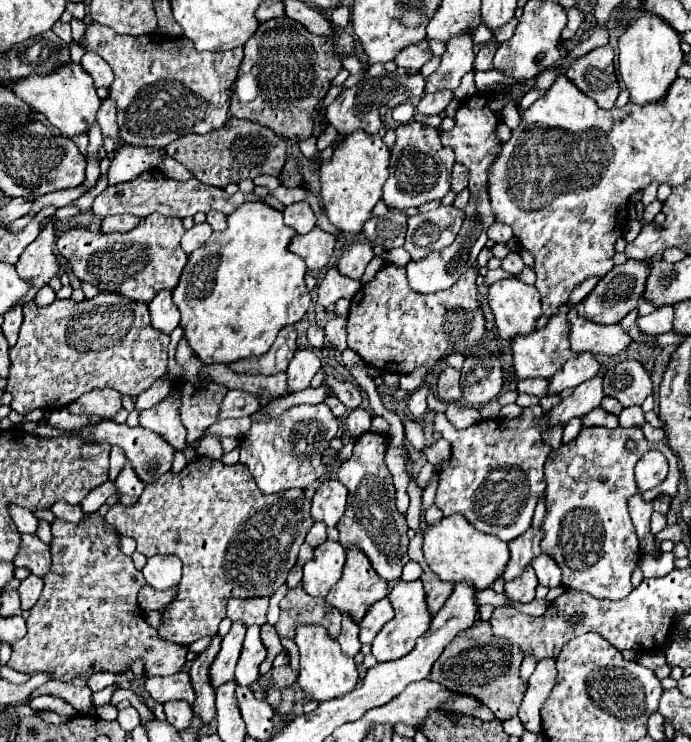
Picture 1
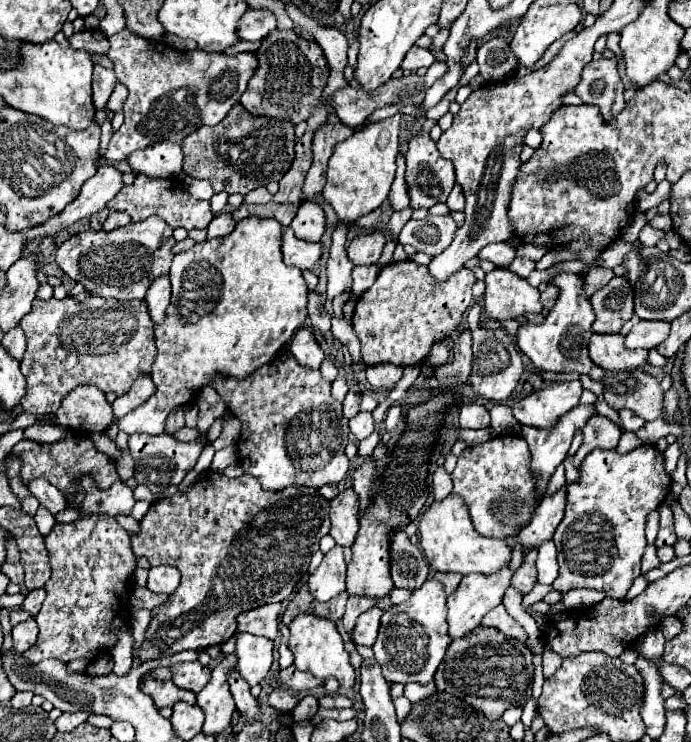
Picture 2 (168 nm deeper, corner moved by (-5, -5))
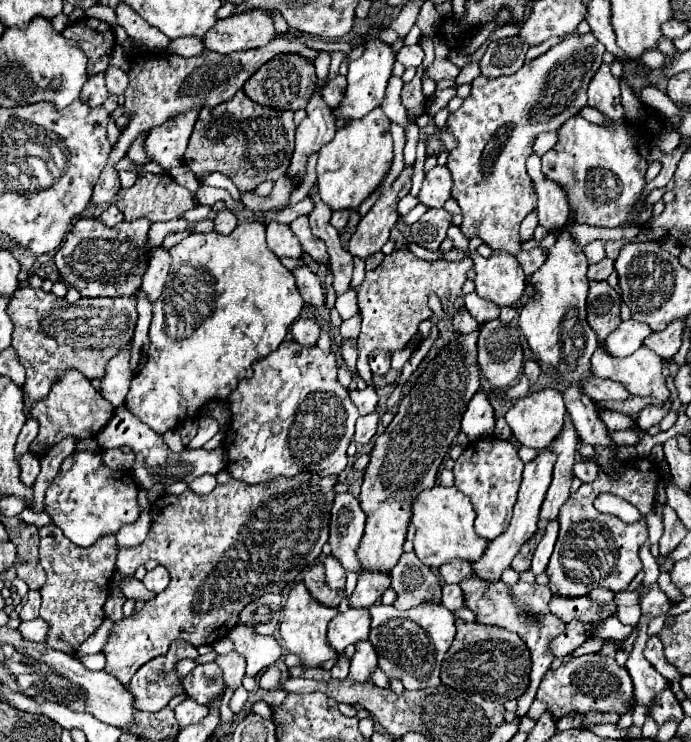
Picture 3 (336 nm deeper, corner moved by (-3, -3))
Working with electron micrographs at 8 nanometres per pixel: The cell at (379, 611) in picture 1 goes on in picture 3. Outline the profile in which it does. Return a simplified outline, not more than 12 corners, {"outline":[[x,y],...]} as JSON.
{"outline":[[368,608],[340,612],[328,626],[332,648],[364,642],[370,634]]}

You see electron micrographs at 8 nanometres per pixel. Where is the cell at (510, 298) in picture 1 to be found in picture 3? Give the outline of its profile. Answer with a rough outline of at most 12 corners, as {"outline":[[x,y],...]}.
{"outline":[[508,252],[474,256],[476,294],[512,306],[526,276]]}

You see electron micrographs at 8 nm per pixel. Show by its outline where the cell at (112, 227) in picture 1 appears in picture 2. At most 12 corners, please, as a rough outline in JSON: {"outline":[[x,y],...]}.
{"outline":[[110,212],[104,230],[116,230],[130,222],[126,212]]}

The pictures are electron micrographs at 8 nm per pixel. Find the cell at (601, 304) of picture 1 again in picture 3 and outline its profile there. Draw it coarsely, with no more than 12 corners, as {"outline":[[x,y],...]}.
{"outline":[[590,282],[588,324],[604,342],[620,324],[622,296]]}

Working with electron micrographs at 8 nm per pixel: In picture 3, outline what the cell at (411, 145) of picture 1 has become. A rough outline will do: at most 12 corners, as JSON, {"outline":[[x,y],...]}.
{"outline":[[448,166],[426,172],[418,198],[440,208],[450,198]]}

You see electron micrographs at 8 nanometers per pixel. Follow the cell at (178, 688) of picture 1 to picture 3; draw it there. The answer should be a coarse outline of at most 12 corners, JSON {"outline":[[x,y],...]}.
{"outline":[[174,642],[166,656],[132,676],[128,690],[136,708],[162,710],[184,694],[174,666],[196,656],[188,642]]}

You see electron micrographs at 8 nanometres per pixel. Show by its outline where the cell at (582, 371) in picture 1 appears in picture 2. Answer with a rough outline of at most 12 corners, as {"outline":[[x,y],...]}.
{"outline":[[554,382],[518,400],[522,426],[548,430],[578,406],[582,384]]}

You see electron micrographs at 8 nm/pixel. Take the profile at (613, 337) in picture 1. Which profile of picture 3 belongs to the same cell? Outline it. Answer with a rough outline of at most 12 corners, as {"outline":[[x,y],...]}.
{"outline":[[646,346],[626,358],[592,356],[598,378],[622,382],[632,396],[670,396],[662,360]]}

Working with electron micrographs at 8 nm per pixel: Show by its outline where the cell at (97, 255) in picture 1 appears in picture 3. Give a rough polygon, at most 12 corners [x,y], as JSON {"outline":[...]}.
{"outline":[[146,218],[78,220],[54,262],[82,296],[134,296]]}

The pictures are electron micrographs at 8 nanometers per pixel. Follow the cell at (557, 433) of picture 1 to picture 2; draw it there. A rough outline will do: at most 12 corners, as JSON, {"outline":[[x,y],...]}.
{"outline":[[560,464],[550,478],[546,495],[566,485],[565,468]]}

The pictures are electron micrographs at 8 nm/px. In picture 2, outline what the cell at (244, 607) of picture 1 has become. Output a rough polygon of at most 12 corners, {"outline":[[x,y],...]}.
{"outline":[[264,604],[238,616],[238,630],[274,640],[280,604]]}

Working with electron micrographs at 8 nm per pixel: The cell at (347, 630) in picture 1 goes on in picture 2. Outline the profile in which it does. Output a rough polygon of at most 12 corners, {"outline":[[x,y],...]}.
{"outline":[[350,596],[344,612],[344,628],[350,632],[364,610],[376,602],[366,596]]}

